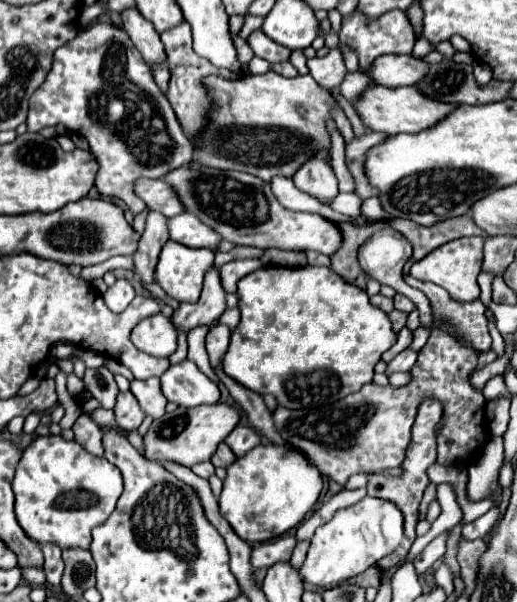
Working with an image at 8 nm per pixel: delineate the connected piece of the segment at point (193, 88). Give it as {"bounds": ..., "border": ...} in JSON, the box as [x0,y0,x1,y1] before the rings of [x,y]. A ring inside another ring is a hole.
{"bounds":[160,23,236,141],"border":[[[182,23],[182,27],[174,27],[172,31],[166,31],[160,37],[162,37],[162,43],[166,47],[168,67],[172,73],[170,89],[168,89],[168,101],[174,109],[184,133],[188,135],[190,141],[194,141],[194,137],[206,127],[206,113],[210,109],[210,99],[208,99],[204,87],[200,85],[200,79],[206,75],[222,75],[226,79],[236,79],[236,75],[228,75],[228,71],[216,71],[216,67],[212,67],[212,63],[208,63],[208,59],[202,59],[192,51],[192,33],[190,33],[188,23]]]}

